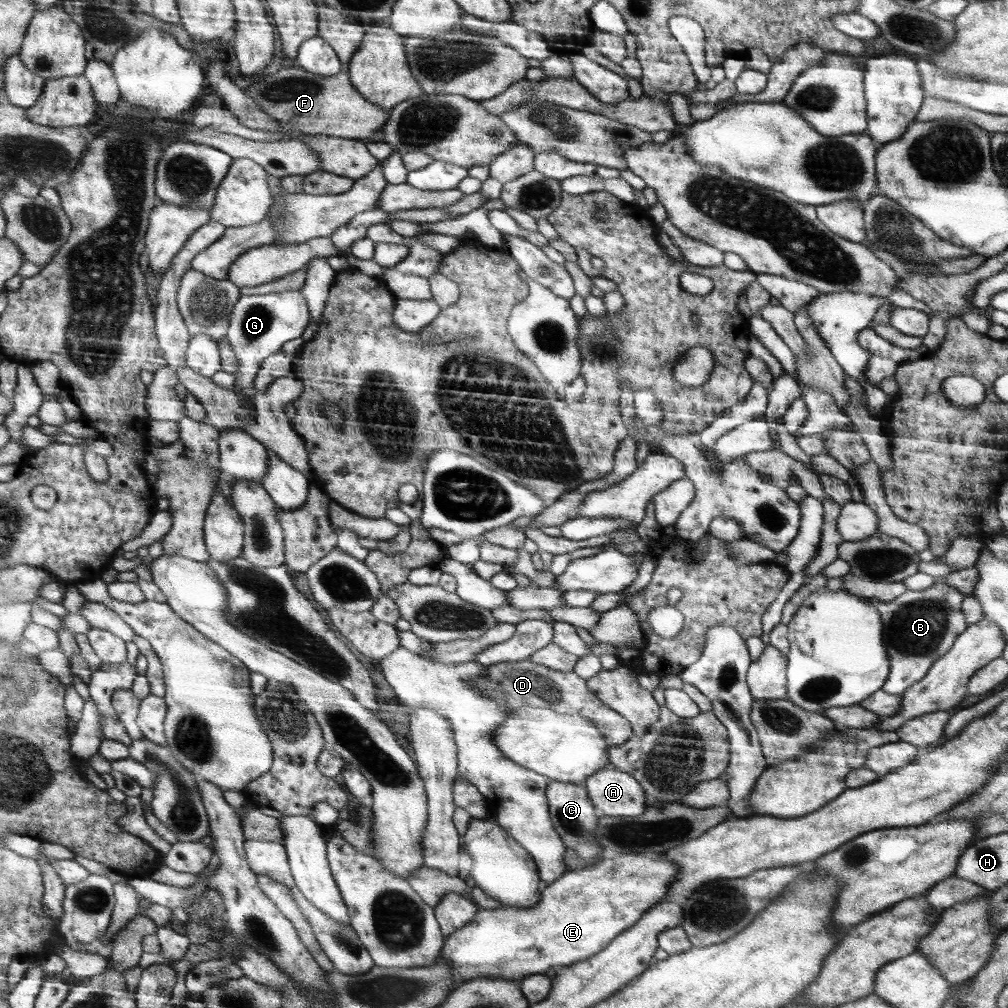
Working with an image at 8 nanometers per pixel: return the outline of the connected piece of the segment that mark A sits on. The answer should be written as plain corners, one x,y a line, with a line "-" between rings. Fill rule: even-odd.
612,764
586,780
589,798
603,815
611,817
640,817
649,797
641,783
626,771

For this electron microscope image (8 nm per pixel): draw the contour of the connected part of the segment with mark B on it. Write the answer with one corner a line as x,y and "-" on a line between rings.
935,580
926,590
906,589
900,597
893,601
883,601
874,597
869,599
882,616
882,644
886,648
890,660
890,678
882,691
889,694
902,695
912,684
920,682
928,669
954,645
956,638
969,629
967,616
962,609
966,598
957,587
948,582

